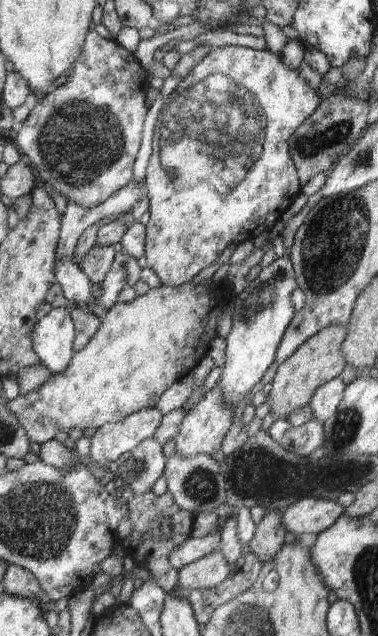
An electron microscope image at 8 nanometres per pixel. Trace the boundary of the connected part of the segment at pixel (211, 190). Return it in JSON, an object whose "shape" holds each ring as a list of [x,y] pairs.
{"shape":[[[224,46],[210,50],[192,72],[182,79],[180,86],[172,94],[166,96],[162,110],[155,119],[154,133],[150,138],[152,154],[146,170],[145,183],[150,201],[150,221],[145,226],[147,267],[156,273],[164,286],[178,288],[188,284],[200,271],[214,264],[229,244],[240,245],[242,242],[254,240],[264,231],[270,232],[271,228],[281,220],[283,214],[302,192],[296,166],[289,154],[288,140],[302,126],[304,120],[314,114],[325,94],[325,89],[320,87],[318,90],[314,90],[303,76],[300,76],[299,72],[286,66],[279,56],[272,54],[266,48],[258,51],[242,46]]]}

